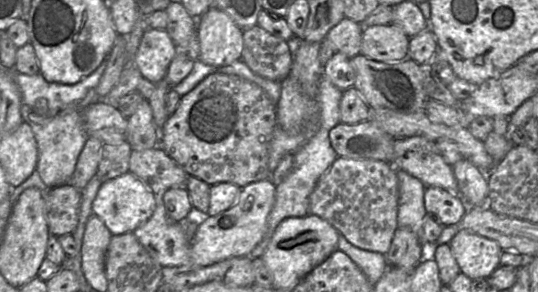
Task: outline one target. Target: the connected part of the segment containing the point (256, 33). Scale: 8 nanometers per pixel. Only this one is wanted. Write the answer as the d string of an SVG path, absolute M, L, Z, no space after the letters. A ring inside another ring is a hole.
M258 25L243 30L241 60L255 74L277 82L287 78L292 68L287 42Z

